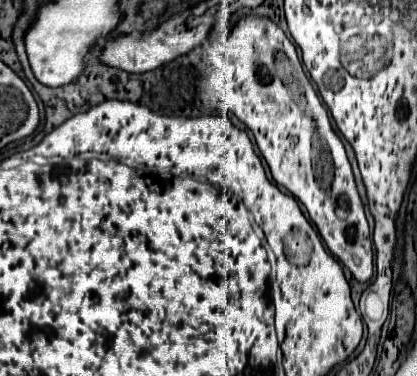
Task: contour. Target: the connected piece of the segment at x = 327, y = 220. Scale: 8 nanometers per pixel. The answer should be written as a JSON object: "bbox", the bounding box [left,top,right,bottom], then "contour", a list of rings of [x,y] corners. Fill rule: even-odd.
{"bbox":[201,16,373,280],"contour":[[[247,16],[239,20],[229,34],[213,32],[203,48],[207,50],[209,70],[203,72],[201,92],[221,100],[223,106],[253,132],[273,180],[307,208],[329,252],[343,262],[357,280],[369,280],[373,276],[373,242],[351,164],[343,142],[333,132],[328,110],[305,76],[297,50],[285,32],[269,18]],[[315,140],[321,140],[323,172],[313,168]]]}

